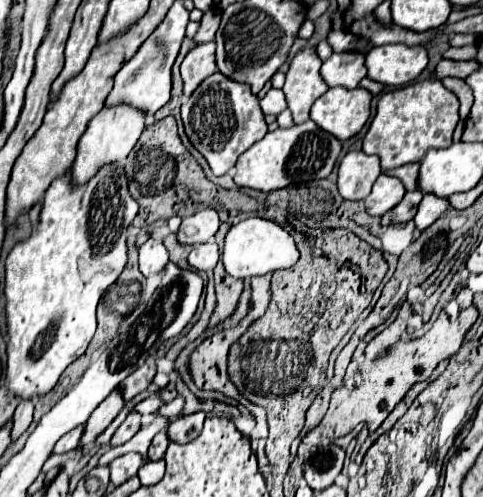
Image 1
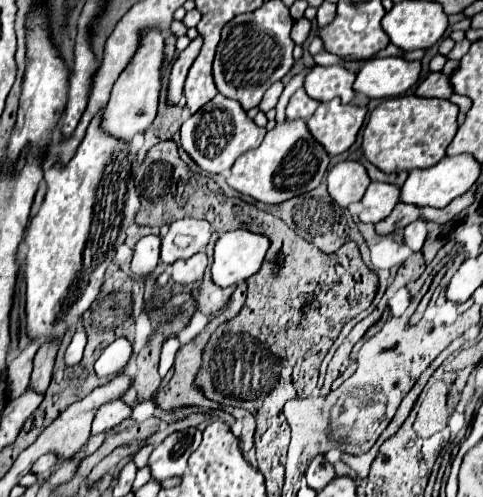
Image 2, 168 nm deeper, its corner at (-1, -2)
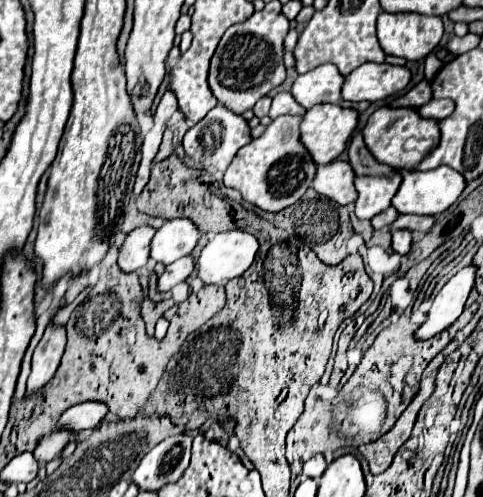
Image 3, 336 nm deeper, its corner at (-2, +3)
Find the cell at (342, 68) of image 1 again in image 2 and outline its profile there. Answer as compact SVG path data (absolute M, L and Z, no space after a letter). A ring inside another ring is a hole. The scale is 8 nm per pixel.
M341 64L337 66L315 66L313 70L307 72L303 88L307 96L319 102L327 102L335 96L341 98L343 104L349 104L355 96L353 92L353 82L355 74L343 68Z

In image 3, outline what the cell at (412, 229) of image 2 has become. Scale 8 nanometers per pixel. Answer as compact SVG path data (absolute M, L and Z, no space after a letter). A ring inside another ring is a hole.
M394 229L392 231L392 249L396 249L396 253L406 255L412 247L412 231L408 229Z

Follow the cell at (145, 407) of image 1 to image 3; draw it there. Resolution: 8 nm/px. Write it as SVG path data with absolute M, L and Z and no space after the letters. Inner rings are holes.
M84 401L78 405L72 405L66 409L58 421L58 425L64 425L68 429L96 429L102 419L108 415L108 405L104 401Z

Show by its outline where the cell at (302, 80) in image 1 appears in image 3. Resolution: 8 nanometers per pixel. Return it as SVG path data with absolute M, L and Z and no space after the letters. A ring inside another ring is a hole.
M280 91L274 95L272 101L272 109L270 109L270 117L276 119L280 115L304 115L306 109L294 99L294 95L290 91Z

